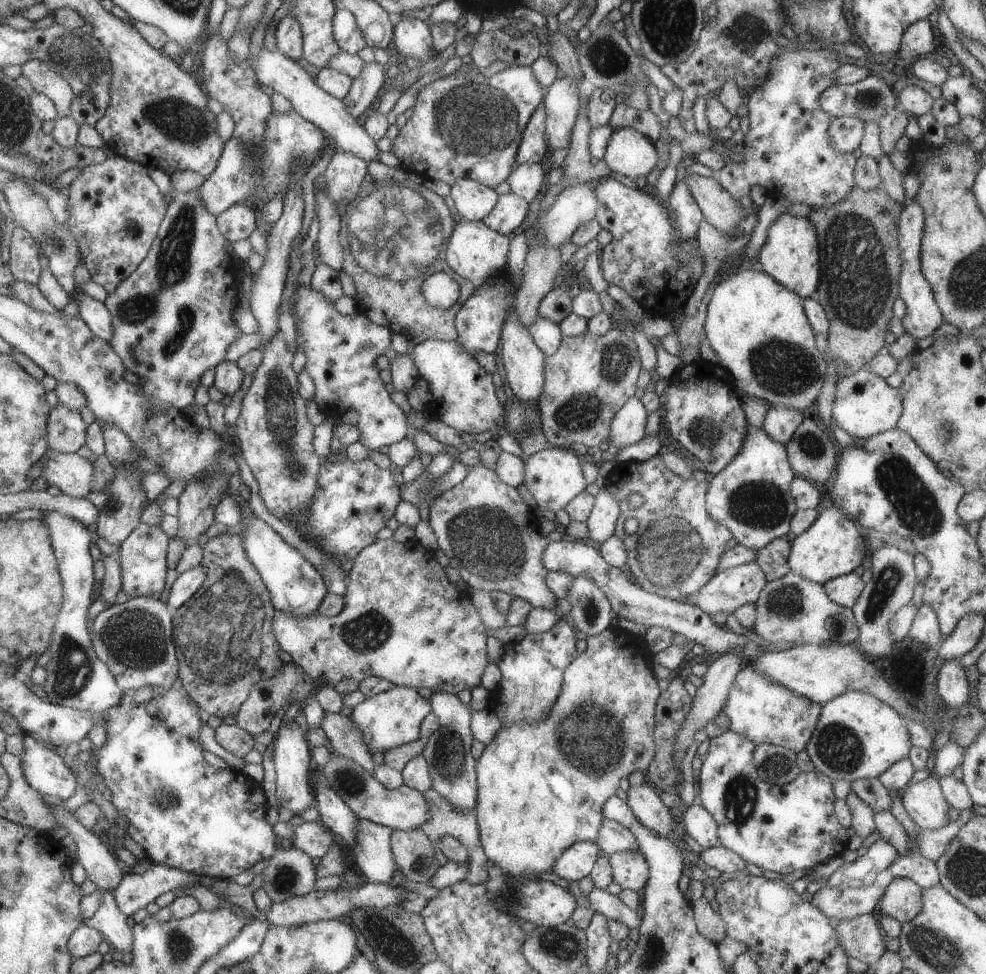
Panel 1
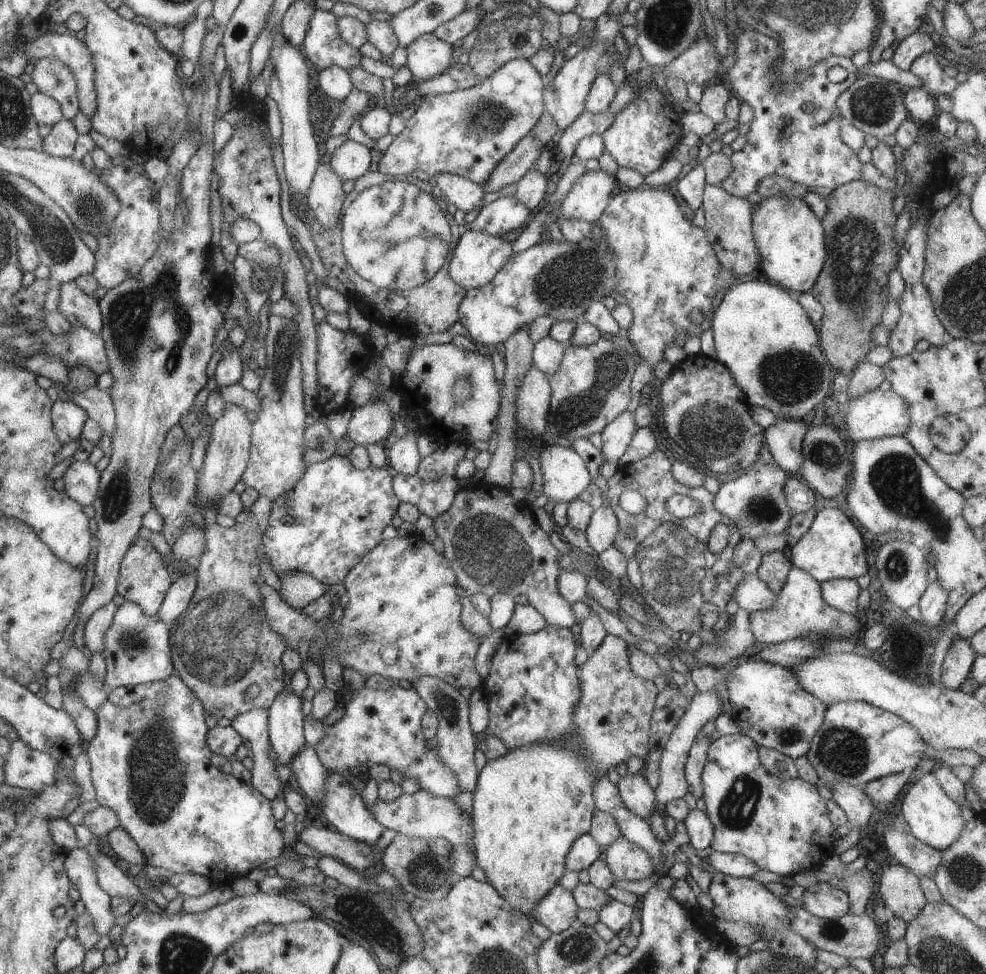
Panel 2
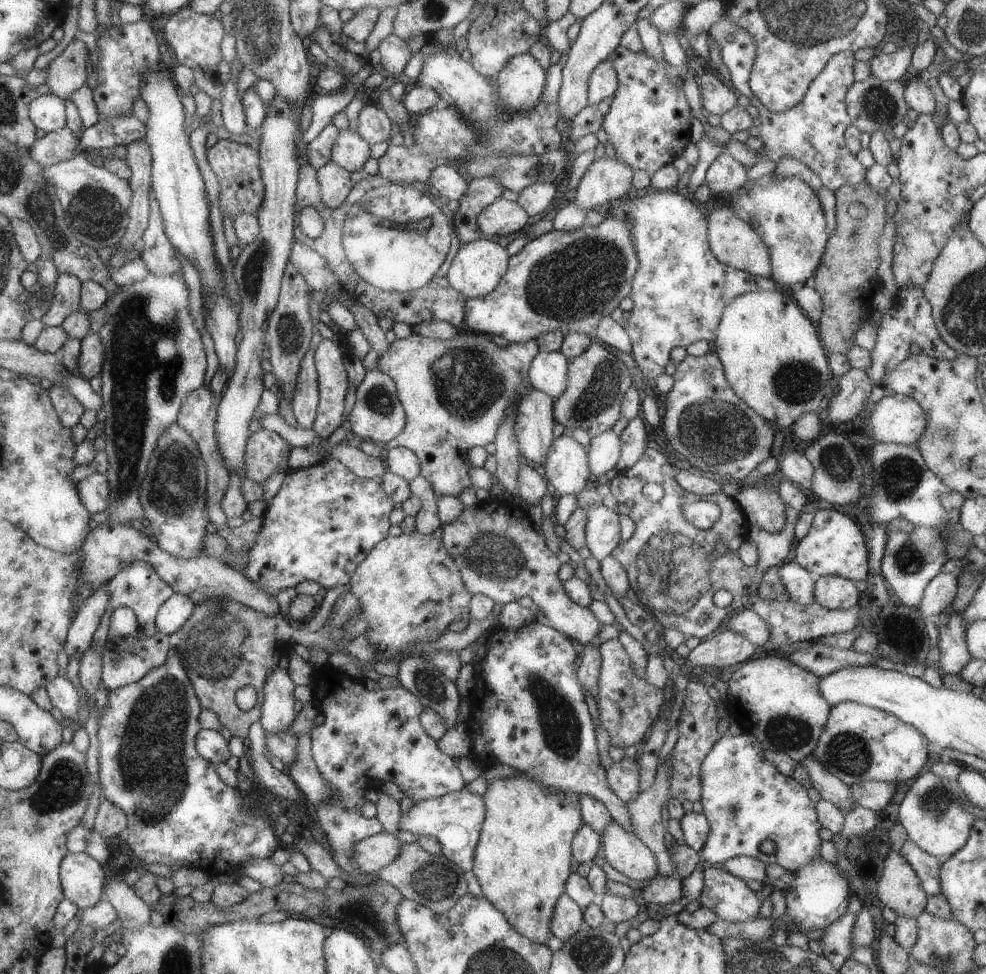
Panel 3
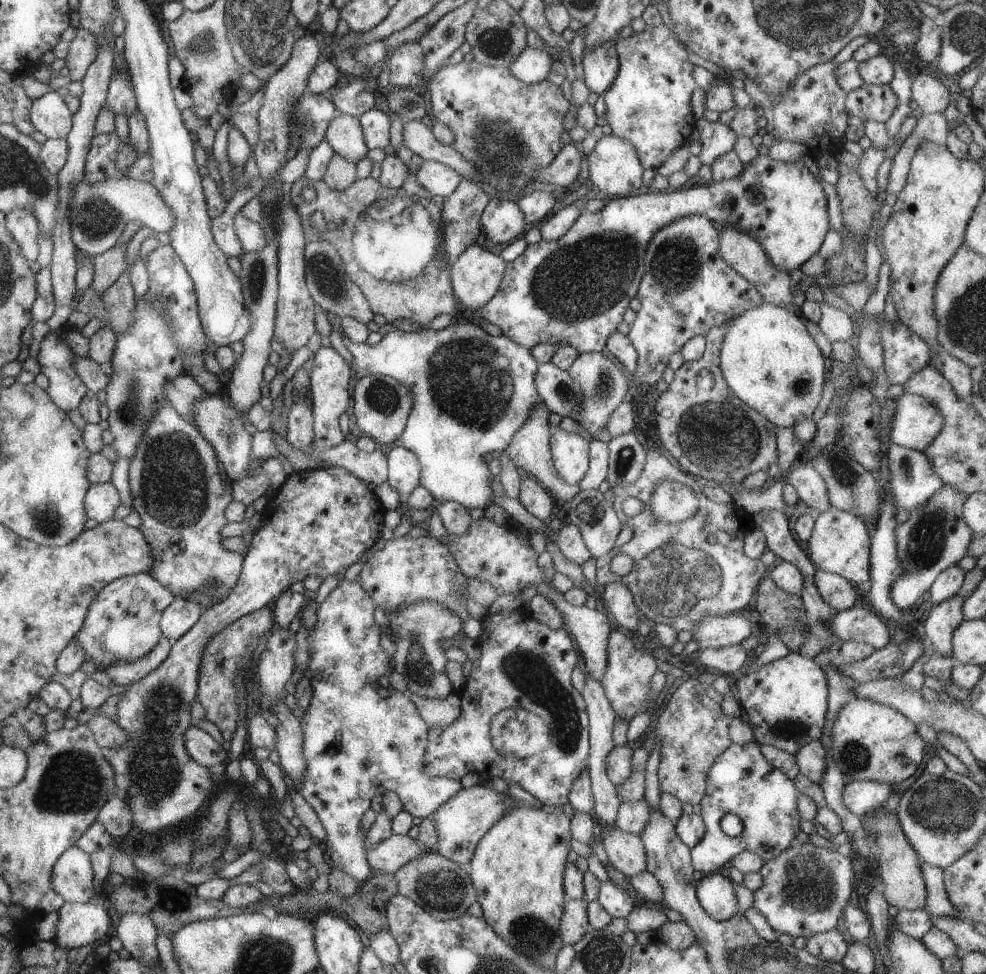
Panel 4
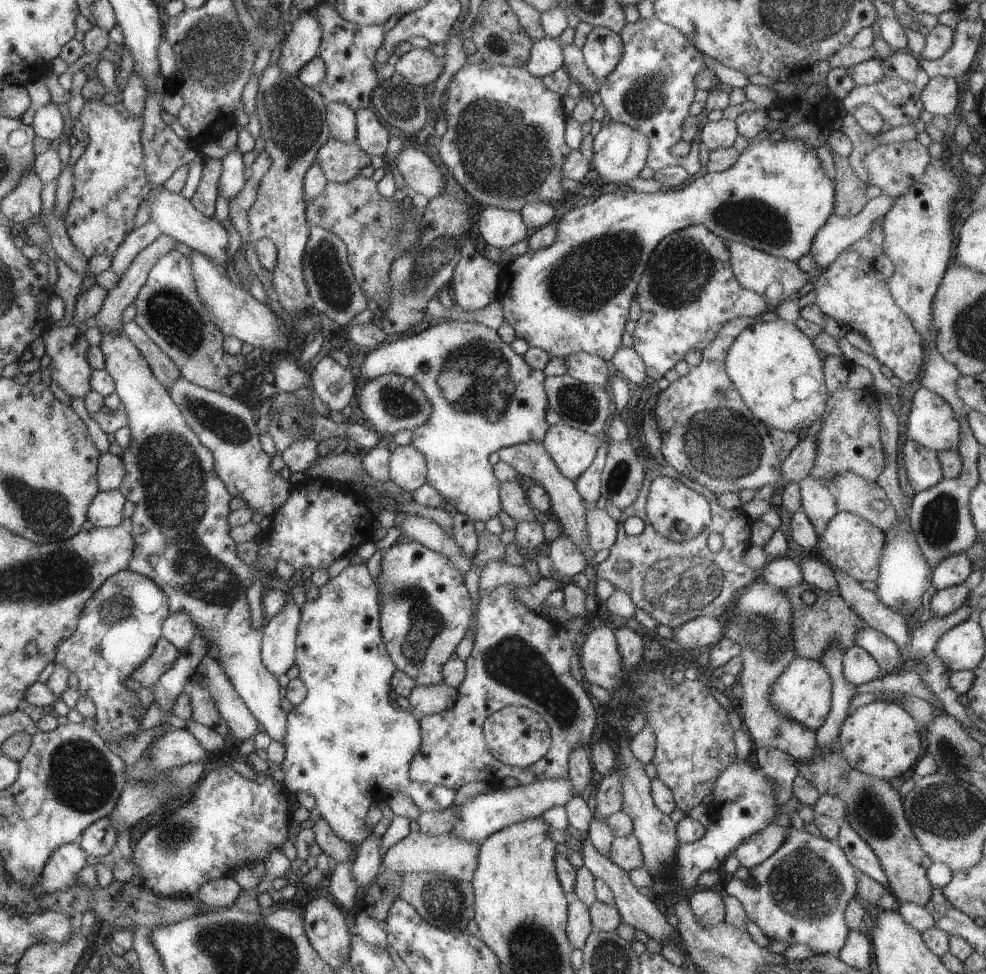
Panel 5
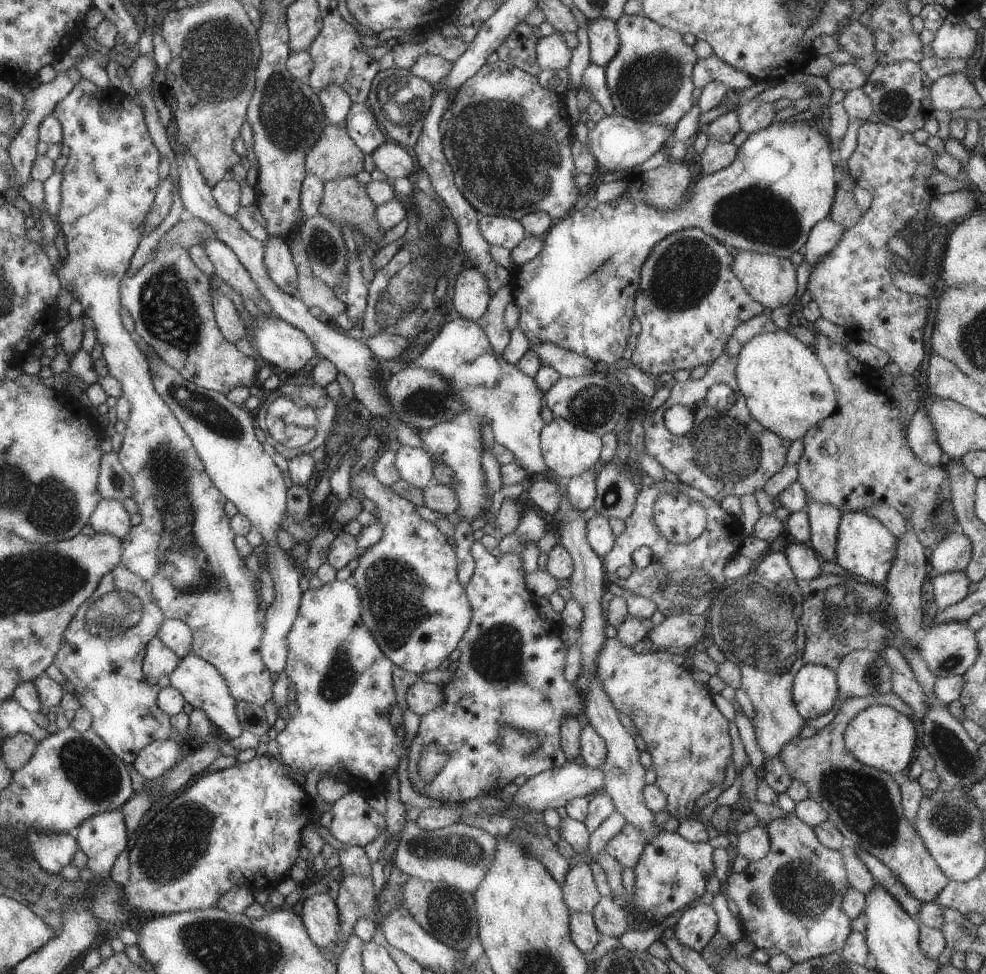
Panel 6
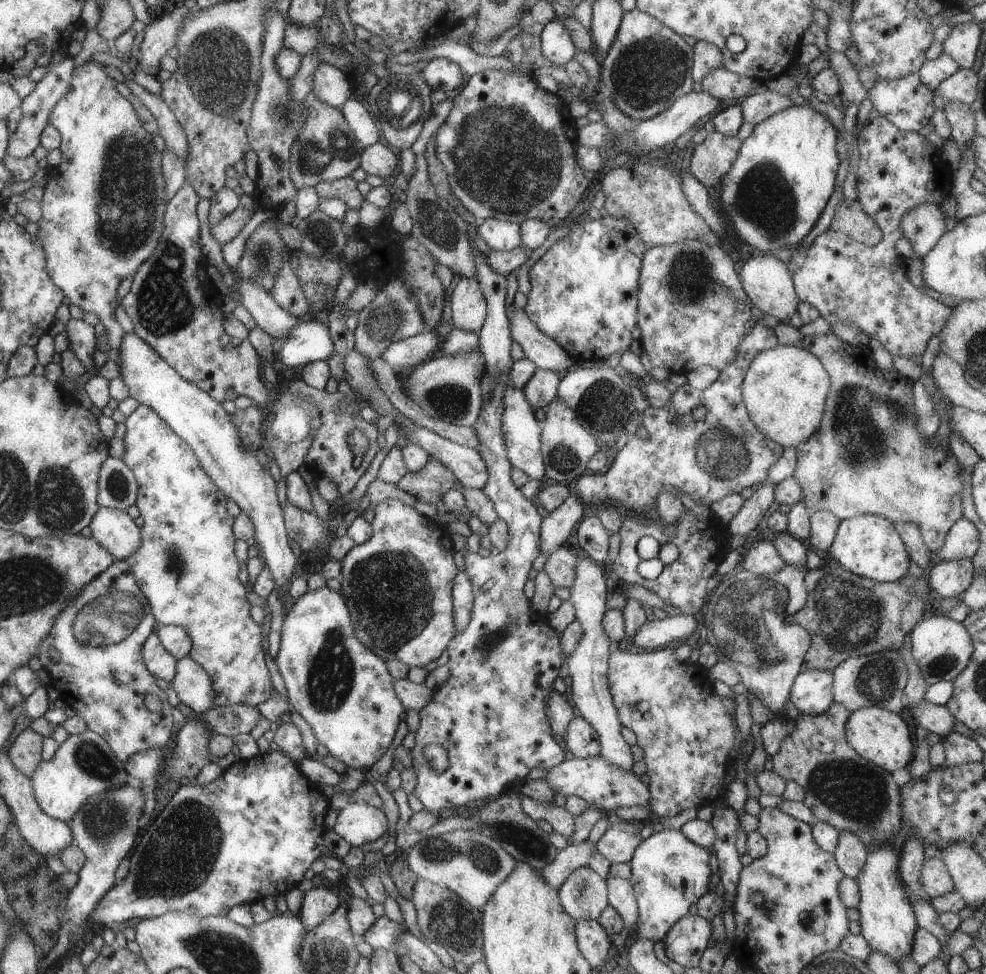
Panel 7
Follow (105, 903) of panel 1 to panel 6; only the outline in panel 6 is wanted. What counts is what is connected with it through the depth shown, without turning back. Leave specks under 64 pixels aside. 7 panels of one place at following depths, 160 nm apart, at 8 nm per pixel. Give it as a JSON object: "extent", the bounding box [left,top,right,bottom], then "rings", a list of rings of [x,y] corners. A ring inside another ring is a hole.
{"extent":[27,830,77,876],"rings":[[[27,830],[30,855],[39,868],[47,874],[57,876],[63,866],[71,865],[77,849],[74,834],[53,834],[41,830]]]}

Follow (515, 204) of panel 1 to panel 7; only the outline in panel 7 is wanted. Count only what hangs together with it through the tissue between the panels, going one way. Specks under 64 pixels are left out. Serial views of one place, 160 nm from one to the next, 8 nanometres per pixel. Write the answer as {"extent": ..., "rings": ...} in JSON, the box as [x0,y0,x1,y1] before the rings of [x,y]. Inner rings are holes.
{"extent":[476,219,521,251],"rings":[[[483,219],[476,230],[476,234],[485,241],[490,249],[509,251],[521,245],[520,226],[516,223]]]}

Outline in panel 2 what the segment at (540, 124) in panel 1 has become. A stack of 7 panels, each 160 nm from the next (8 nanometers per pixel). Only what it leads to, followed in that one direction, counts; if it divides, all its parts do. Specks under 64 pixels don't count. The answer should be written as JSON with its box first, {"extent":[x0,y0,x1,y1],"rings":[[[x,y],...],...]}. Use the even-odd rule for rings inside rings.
{"extent":[481,132,543,194],"rings":[[[530,132],[521,138],[491,169],[487,180],[481,185],[484,194],[499,191],[505,185],[515,184],[527,171],[533,169],[539,150],[543,147],[530,136]]]}

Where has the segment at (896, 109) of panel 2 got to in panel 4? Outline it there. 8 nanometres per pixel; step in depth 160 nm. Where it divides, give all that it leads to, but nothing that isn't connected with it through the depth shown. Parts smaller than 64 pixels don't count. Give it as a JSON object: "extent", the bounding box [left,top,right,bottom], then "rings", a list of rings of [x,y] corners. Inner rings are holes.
{"extent":[845,83,897,123],"rings":[[[863,83],[859,88],[846,93],[845,110],[849,117],[857,117],[865,122],[873,119],[884,123],[895,110],[897,97],[888,84],[872,85]]]}

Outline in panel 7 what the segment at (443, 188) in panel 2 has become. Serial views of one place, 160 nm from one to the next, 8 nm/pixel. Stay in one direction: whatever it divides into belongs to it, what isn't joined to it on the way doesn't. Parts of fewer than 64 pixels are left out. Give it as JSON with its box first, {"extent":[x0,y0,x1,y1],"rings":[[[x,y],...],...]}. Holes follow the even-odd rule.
{"extent":[360,142,400,179],"rings":[[[375,142],[361,152],[360,168],[366,174],[378,176],[381,179],[394,177],[400,170],[400,162],[397,160],[397,154],[393,152],[381,142]]]}

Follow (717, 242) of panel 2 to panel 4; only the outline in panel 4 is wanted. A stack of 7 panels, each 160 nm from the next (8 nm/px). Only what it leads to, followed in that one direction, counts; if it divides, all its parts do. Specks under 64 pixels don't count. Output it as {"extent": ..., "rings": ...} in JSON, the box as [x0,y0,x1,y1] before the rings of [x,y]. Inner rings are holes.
{"extent":[718,228,791,308],"rings":[[[723,228],[718,244],[719,254],[721,258],[729,265],[737,274],[740,274],[747,282],[750,282],[755,290],[761,295],[761,298],[770,305],[786,308],[790,305],[791,298],[791,282],[789,282],[789,273],[786,270],[777,268],[771,259],[763,252],[756,240],[753,240],[748,234],[736,231],[735,229]]]}

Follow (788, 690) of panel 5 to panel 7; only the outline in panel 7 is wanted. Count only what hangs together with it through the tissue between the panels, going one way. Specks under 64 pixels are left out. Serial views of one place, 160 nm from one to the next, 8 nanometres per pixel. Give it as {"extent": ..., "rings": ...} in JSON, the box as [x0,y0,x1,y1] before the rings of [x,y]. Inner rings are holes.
{"extent":[789,671,834,715],"rings":[[[801,671],[791,684],[789,701],[801,715],[822,714],[834,702],[832,682],[831,671]]]}

